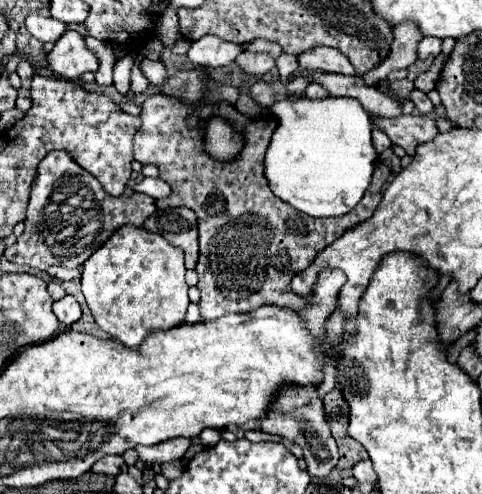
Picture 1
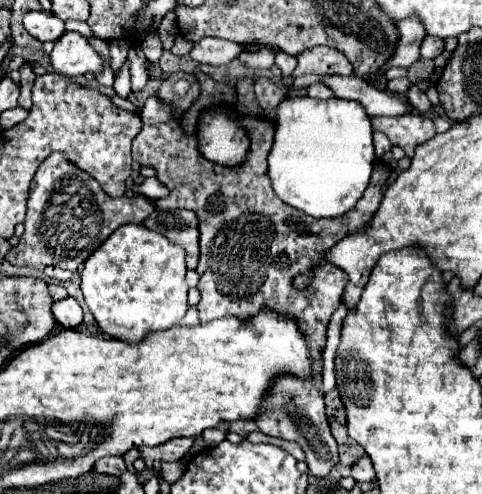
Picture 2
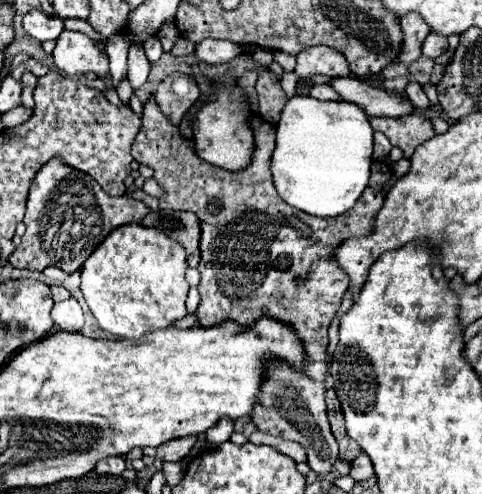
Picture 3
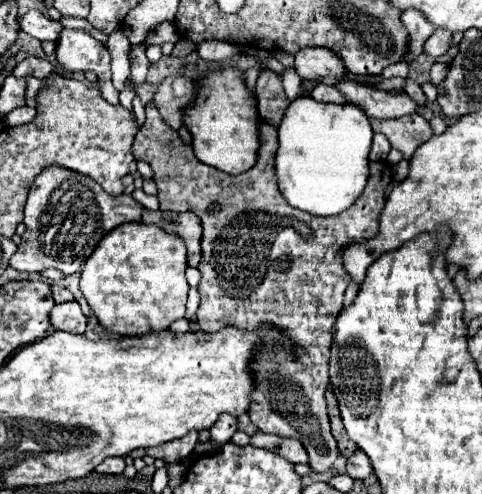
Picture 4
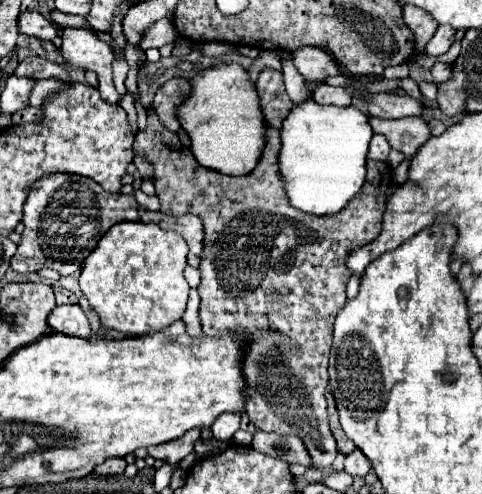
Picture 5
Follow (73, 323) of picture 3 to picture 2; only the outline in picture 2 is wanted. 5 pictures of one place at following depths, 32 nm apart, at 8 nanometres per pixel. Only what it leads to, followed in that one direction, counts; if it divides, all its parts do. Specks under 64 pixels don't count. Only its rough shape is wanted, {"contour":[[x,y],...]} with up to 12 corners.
{"contour":[[72,296],[54,302],[52,314],[64,328],[82,324]]}

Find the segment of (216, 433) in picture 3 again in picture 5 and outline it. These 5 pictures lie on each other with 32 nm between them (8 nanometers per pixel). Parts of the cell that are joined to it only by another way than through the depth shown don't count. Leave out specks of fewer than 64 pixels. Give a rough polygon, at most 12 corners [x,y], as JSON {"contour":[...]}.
{"contour":[[220,414],[212,424],[218,442],[240,428],[240,414]]}

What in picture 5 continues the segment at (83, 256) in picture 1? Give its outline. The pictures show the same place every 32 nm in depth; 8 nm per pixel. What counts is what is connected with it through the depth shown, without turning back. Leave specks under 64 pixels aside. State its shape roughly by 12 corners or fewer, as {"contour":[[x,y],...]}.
{"contour":[[68,172],[36,180],[16,272],[74,274],[132,194]]}

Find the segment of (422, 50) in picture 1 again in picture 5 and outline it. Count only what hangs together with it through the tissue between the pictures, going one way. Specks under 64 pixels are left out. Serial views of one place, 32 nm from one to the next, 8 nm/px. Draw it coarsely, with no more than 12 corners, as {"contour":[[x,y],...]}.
{"contour":[[438,28],[426,54],[442,56],[454,42],[452,28]]}

